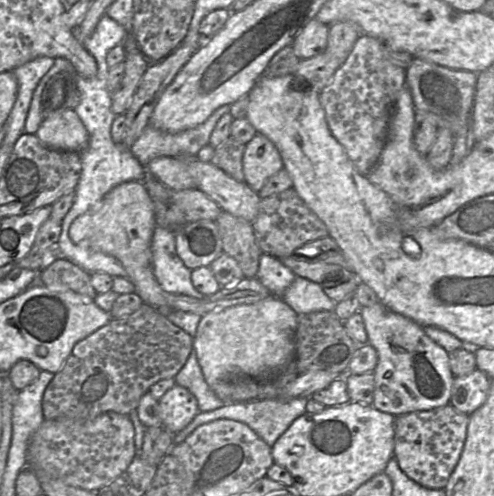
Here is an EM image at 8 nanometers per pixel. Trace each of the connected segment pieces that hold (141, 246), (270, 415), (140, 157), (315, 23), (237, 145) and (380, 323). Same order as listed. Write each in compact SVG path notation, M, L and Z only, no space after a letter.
M140 181L124 182L111 189L101 202L78 216L69 227L69 238L75 244L116 258L134 284L135 292L145 304L154 307L169 307L201 317L216 308L228 308L241 304L253 304L271 295L257 278L244 278L238 284L221 288L202 299L164 291L153 273L151 241L156 227L154 203Z
M299 397L286 402L277 399L247 401L223 406L208 412L199 412L182 431L174 436L174 444L185 440L200 425L218 419L229 419L248 425L268 446L272 447L295 419L306 413L308 398Z
M223 105L202 124L176 134L163 132L147 125L131 147L132 154L142 166L163 156L196 156L200 149L208 144L216 123L230 109L231 105Z
M311 19L292 43L295 55L305 60L325 52L330 27L317 19Z
M230 136L218 145L211 163L239 182L244 182L242 159L246 145Z
M379 301L369 307L360 307L359 312L367 333L367 343L378 354L373 372L375 389L372 407L398 416L448 405L455 378L449 365L449 353L429 338L422 326L389 310Z

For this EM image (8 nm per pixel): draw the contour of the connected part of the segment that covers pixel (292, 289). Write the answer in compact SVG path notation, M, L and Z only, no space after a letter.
M296 276L285 290L281 299L288 304L297 315L317 311L334 311L336 303L323 291L322 285L303 277Z

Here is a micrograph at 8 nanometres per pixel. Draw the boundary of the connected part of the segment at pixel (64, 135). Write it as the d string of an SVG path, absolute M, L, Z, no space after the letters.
M73 109L52 114L40 124L35 135L45 145L64 151L82 153L89 144L89 134Z

